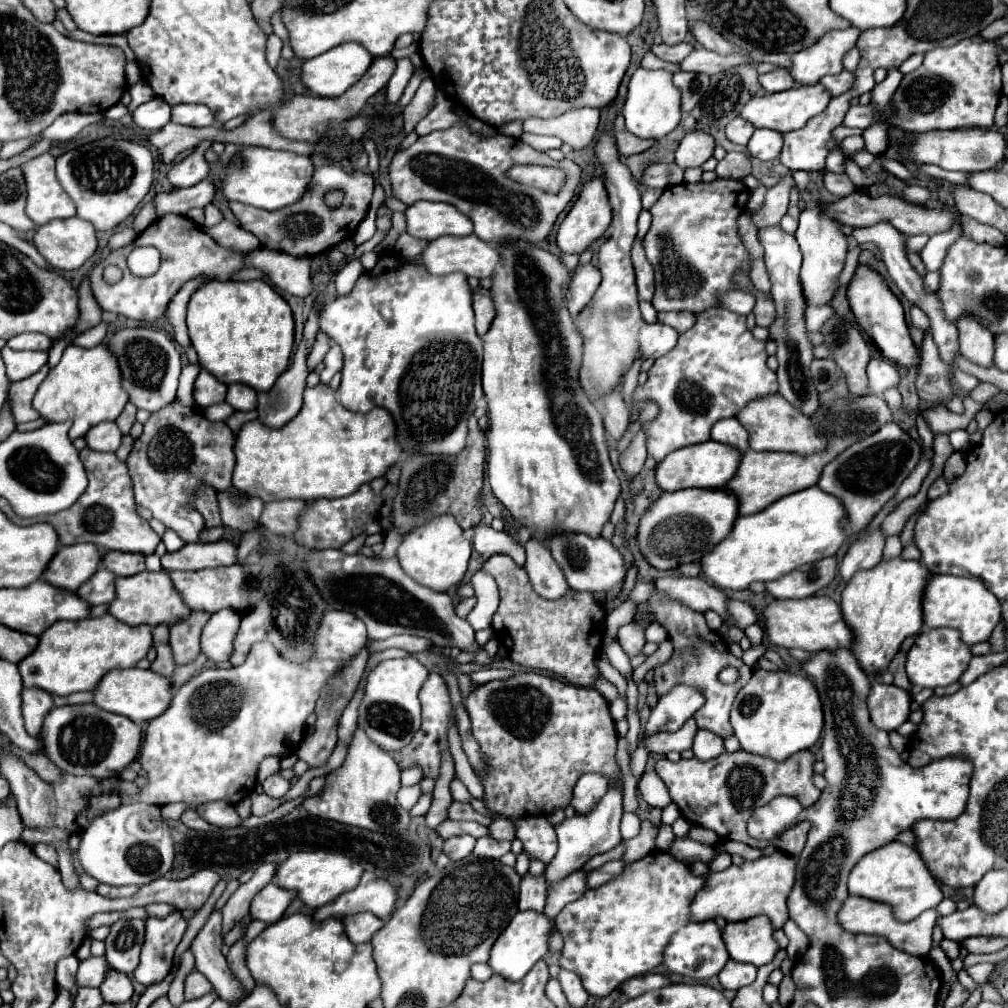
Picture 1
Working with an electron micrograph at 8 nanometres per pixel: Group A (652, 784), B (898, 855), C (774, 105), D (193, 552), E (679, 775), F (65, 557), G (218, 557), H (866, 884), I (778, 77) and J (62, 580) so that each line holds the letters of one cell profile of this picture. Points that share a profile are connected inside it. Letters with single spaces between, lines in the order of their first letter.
A
B H
C
D G
E
F J
I

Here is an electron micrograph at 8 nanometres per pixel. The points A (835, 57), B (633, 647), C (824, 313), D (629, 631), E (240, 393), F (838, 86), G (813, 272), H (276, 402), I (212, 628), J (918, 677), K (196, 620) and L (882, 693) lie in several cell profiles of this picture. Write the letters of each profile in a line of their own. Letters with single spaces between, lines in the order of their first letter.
A
B D
C
E
F
G
H
I
J
K
L

